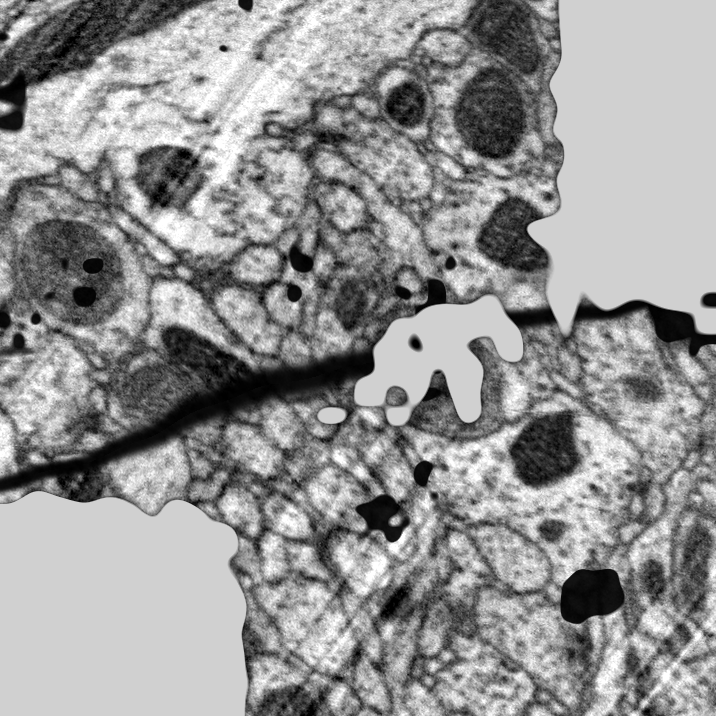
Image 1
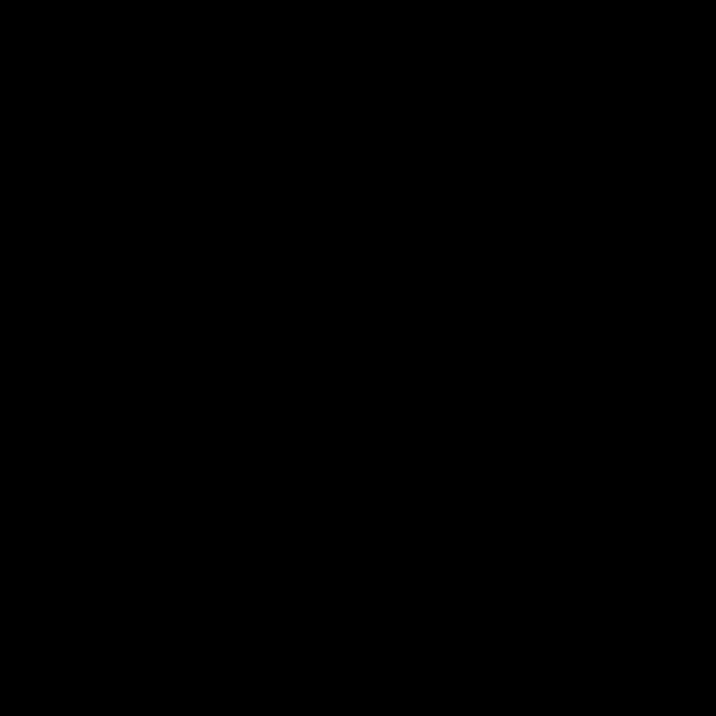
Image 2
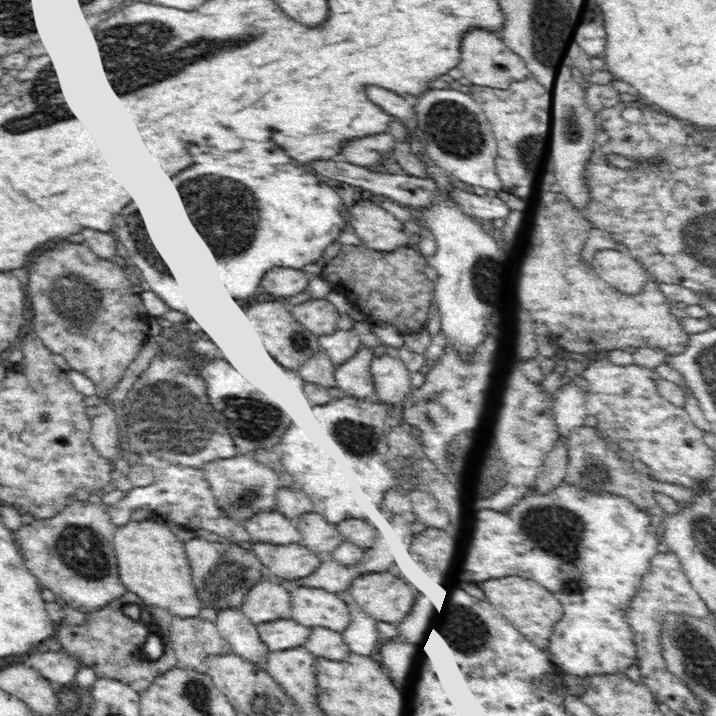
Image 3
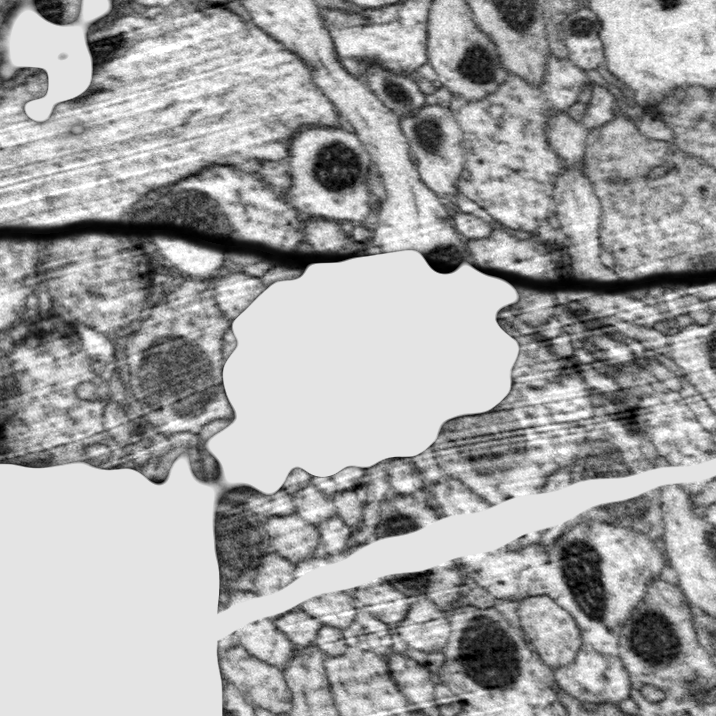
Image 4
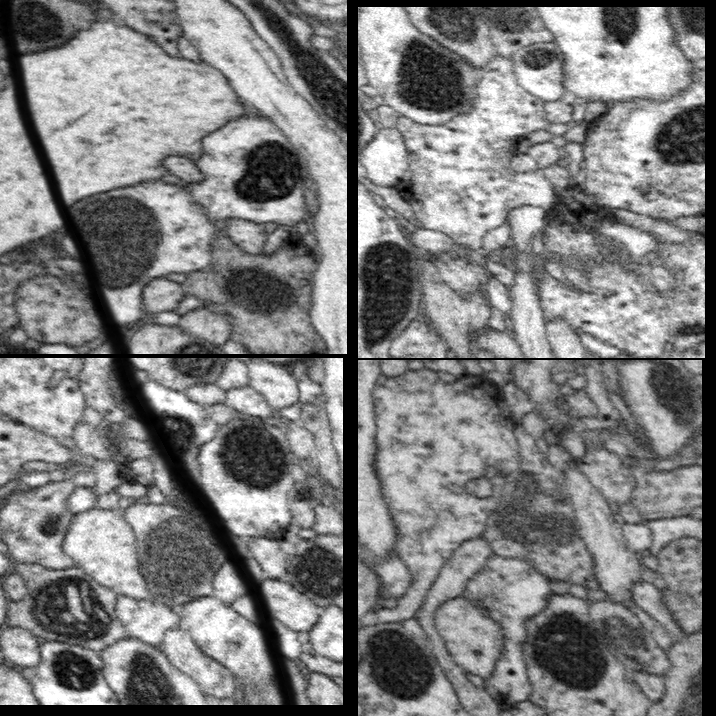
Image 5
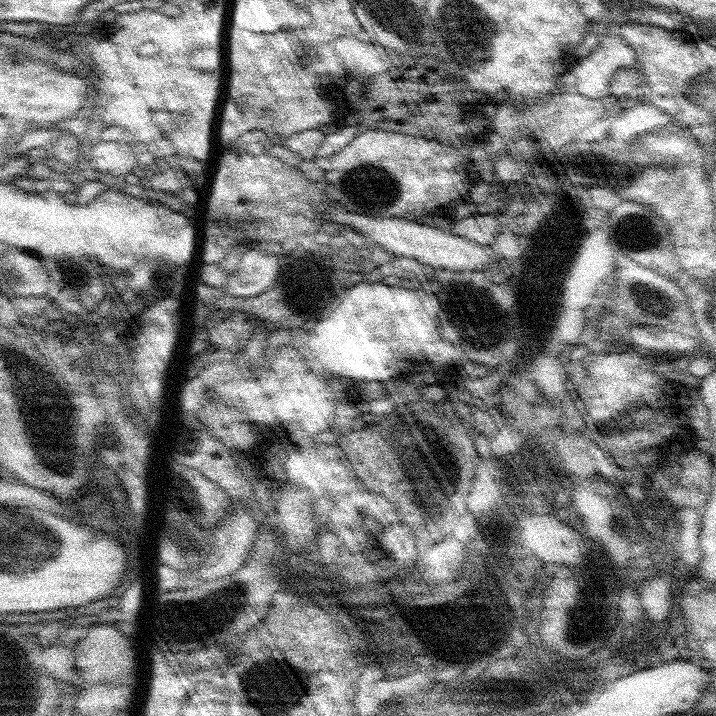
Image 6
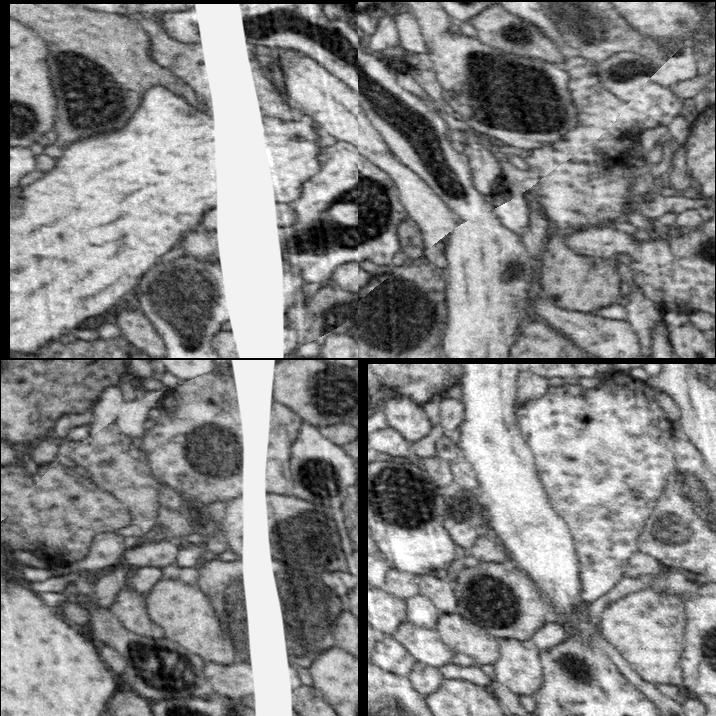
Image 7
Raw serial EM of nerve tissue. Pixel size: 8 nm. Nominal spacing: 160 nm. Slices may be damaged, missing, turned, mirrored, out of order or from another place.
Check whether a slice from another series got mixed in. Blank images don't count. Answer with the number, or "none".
6

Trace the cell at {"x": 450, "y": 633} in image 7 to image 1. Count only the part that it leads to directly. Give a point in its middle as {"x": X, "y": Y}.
{"x": 343, "y": 500}

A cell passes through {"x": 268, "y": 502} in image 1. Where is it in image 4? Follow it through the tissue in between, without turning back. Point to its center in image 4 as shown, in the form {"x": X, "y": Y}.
{"x": 331, "y": 607}

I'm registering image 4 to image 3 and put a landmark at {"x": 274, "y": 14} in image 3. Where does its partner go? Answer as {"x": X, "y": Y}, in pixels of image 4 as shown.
{"x": 246, "y": 10}

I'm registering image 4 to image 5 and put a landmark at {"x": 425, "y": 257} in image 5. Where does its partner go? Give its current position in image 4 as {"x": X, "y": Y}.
{"x": 489, "y": 252}

